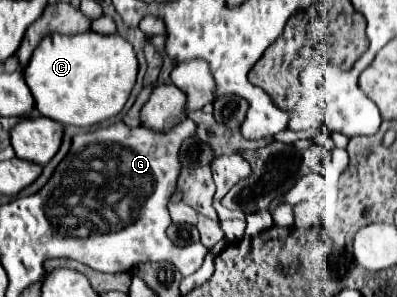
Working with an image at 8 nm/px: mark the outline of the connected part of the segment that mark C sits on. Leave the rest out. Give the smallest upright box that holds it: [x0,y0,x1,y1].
[25,31,137,127]

